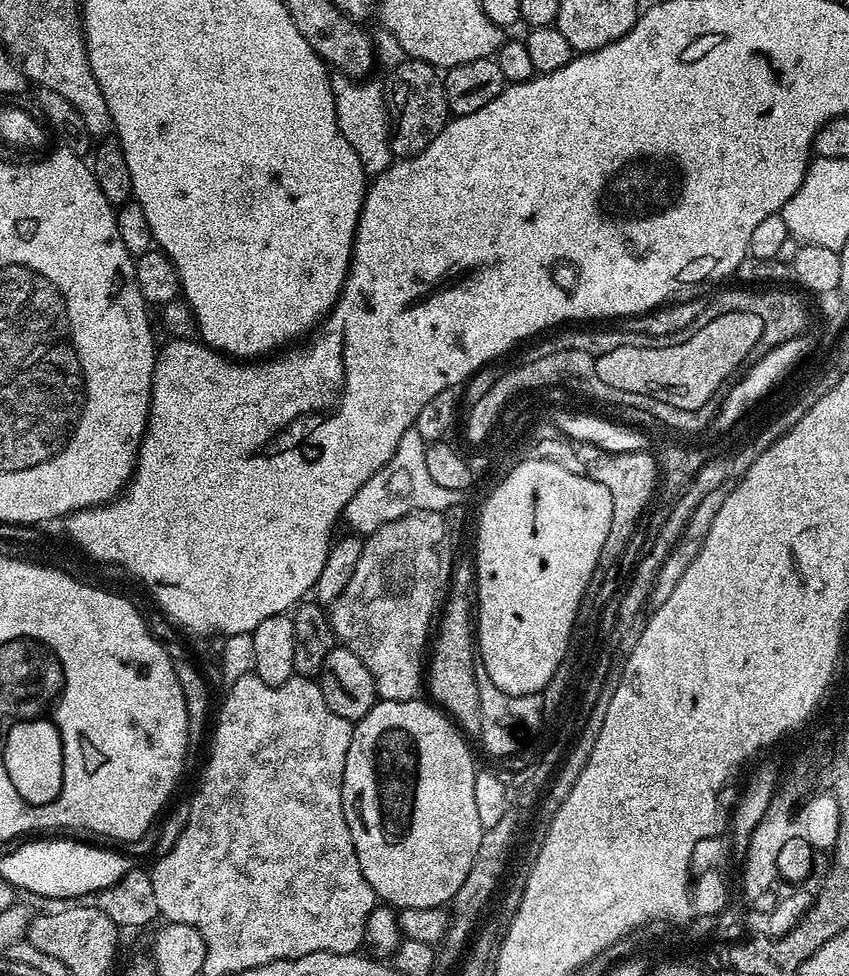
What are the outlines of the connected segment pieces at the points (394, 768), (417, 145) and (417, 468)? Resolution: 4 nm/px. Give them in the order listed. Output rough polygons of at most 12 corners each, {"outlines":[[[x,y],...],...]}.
{"outlines":[[[423,698],[355,721],[342,810],[385,905],[454,899],[486,831]],[[401,59],[384,84],[393,157],[416,156],[450,119],[444,81]],[[415,426],[344,508],[353,533],[411,512],[443,514],[461,493],[430,478]]]}

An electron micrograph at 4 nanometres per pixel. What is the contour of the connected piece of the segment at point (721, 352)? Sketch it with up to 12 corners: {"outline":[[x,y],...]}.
{"outline":[[751,316],[656,349],[656,399],[698,410],[741,367]]}

